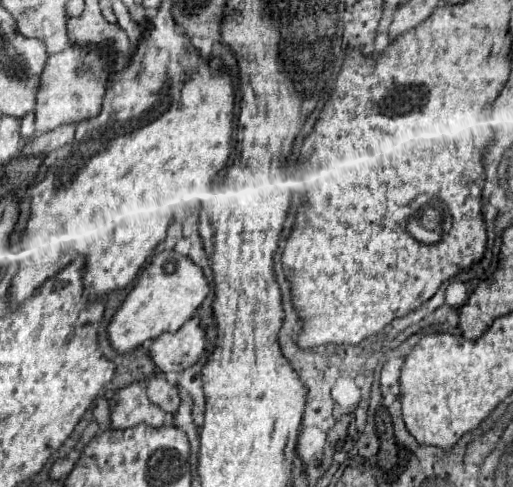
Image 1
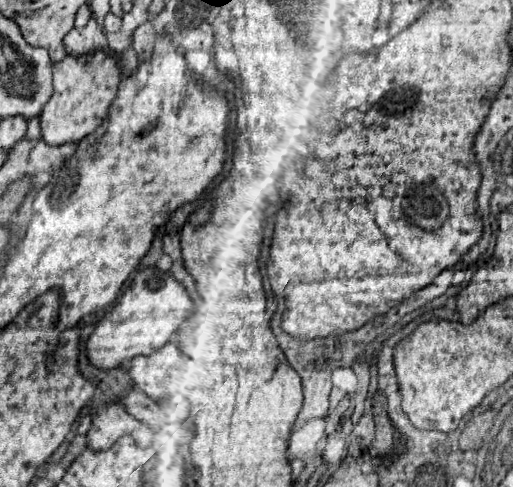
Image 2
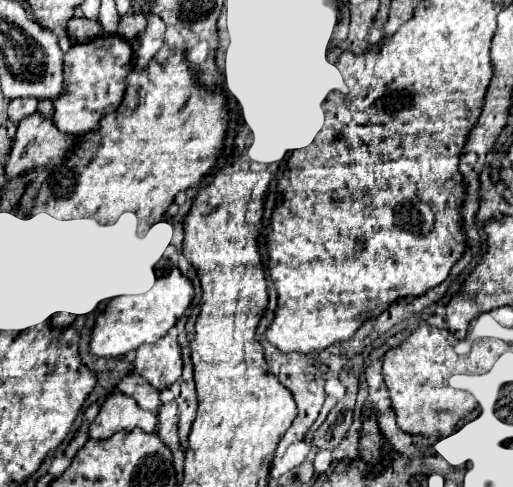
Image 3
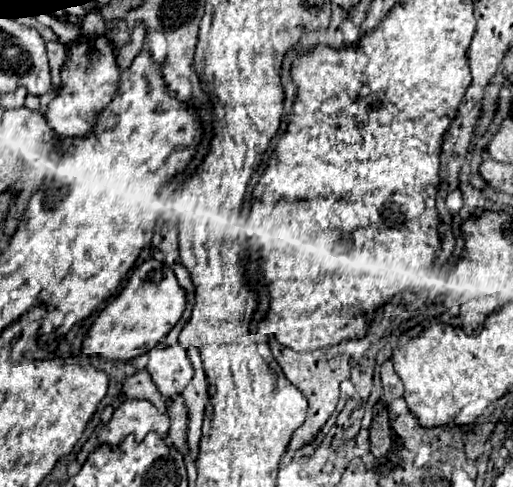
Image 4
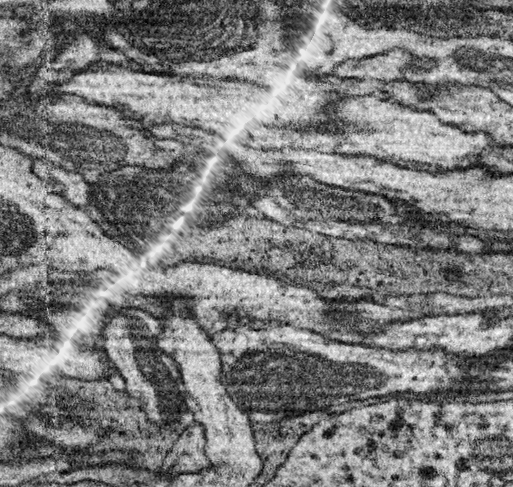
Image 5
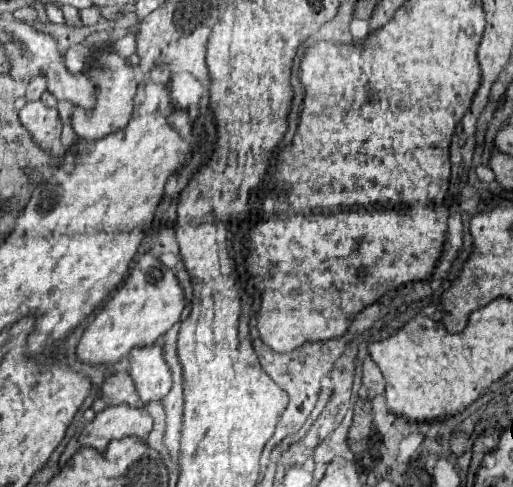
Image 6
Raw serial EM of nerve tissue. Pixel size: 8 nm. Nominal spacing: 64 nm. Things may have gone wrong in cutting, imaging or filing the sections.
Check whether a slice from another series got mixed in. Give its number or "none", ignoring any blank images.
5

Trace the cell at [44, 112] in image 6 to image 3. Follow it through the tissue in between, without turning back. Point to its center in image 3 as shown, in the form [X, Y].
[38, 143]

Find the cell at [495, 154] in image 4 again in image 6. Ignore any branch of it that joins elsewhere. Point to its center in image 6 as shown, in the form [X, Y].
[511, 140]

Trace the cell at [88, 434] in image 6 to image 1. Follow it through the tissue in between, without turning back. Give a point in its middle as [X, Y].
[130, 407]

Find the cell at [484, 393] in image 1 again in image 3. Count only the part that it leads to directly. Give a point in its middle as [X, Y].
[434, 380]

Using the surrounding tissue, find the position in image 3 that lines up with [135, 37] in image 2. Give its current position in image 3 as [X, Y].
[142, 24]

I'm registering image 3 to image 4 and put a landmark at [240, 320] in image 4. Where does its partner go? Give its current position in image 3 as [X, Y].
[242, 316]

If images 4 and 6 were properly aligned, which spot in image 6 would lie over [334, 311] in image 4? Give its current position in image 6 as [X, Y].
[336, 307]

